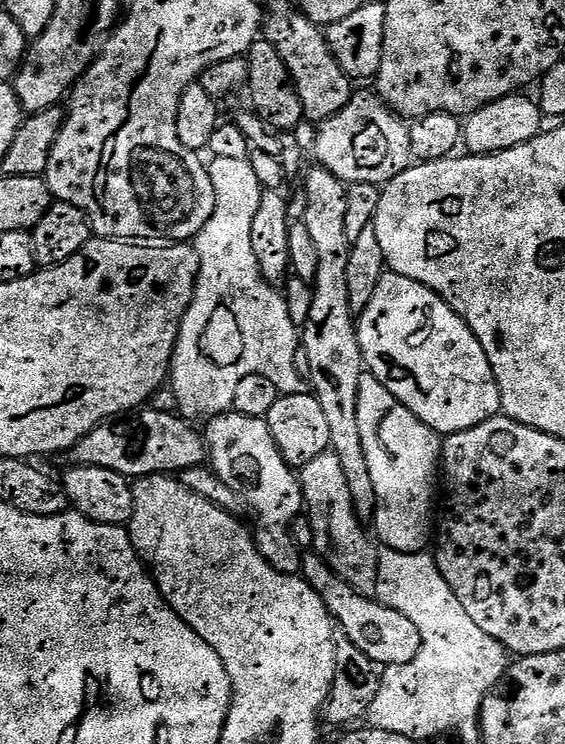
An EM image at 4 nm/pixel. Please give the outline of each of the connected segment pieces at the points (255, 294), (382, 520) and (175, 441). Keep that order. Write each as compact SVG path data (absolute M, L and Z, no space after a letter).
M212 156L210 171L214 182L216 209L206 222L206 226L194 238L194 247L200 259L200 277L196 280L196 289L190 306L180 323L180 333L176 339L176 348L172 351L170 369L170 387L175 407L185 417L219 416L232 408L234 393L242 378L250 374L262 374L270 378L281 394L307 393L309 381L296 369L298 360L298 324L292 321L292 312L284 301L279 287L264 279L254 258L254 242L250 242L250 225L254 223L254 214L258 214L258 202L262 187L250 160L238 161L235 158Z
M365 374L358 382L358 431L362 433L362 446L366 450L366 462L370 466L370 478L374 481L376 495L375 535L385 548L399 552L423 552L433 543L432 495L438 492L438 469L442 464L442 440L407 408L378 378Z
M150 406L141 407L131 414L106 420L90 430L90 434L83 436L70 450L71 463L102 466L129 478L179 473L208 460L208 446L203 435L187 423L191 424L175 411L159 412Z

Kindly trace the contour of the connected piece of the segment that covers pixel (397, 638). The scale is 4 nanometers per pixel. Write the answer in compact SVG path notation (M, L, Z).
M315 554L305 555L302 560L302 578L320 595L342 635L350 638L350 642L354 642L354 646L358 646L358 650L362 650L362 654L366 654L366 658L373 660L377 666L405 664L419 657L418 626L414 626L414 622L410 622L406 614L398 614L398 610L381 604L379 600L355 592L324 561L324 557Z

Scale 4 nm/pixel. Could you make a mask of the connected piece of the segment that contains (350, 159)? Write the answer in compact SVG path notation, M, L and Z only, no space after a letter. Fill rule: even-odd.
M357 91L342 110L329 120L319 121L316 145L311 155L319 167L330 170L345 185L370 182L383 186L414 163L410 146L410 124L380 99L375 91Z

